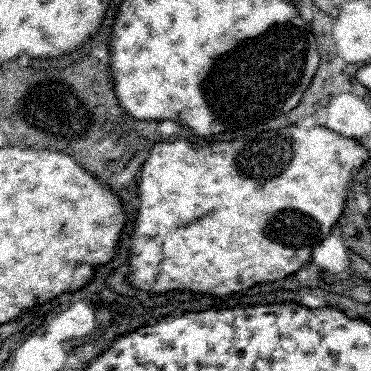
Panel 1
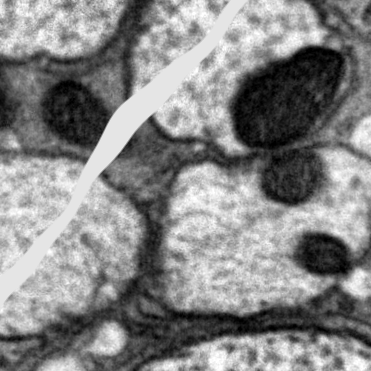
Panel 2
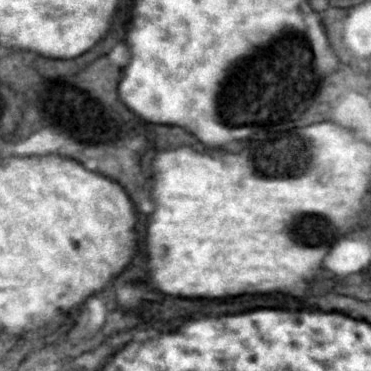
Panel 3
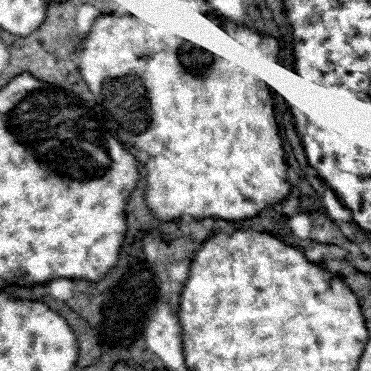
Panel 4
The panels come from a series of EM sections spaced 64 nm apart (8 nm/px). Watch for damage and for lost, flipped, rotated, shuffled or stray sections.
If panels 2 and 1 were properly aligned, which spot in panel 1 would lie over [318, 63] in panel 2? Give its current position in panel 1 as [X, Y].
[287, 39]

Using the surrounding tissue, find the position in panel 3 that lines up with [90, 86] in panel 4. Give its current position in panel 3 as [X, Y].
[314, 126]

